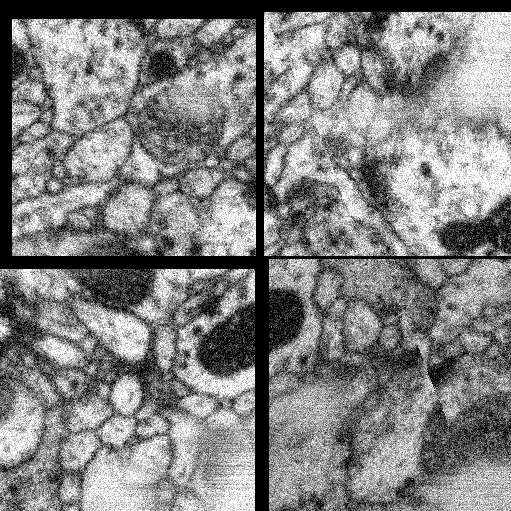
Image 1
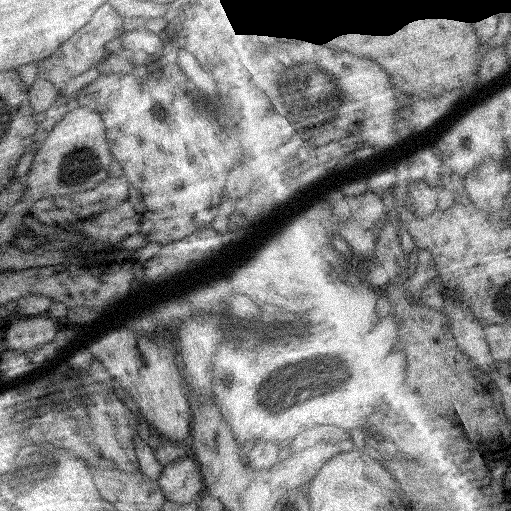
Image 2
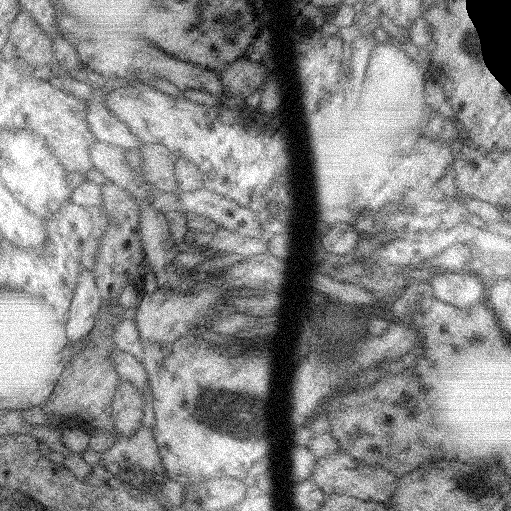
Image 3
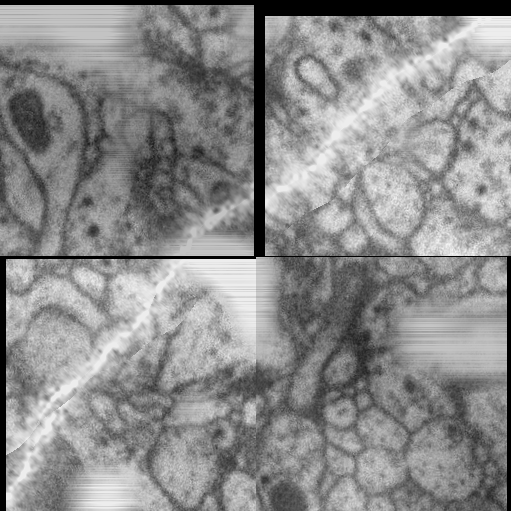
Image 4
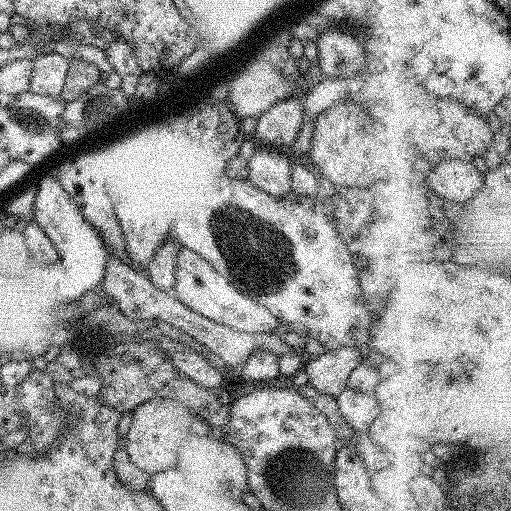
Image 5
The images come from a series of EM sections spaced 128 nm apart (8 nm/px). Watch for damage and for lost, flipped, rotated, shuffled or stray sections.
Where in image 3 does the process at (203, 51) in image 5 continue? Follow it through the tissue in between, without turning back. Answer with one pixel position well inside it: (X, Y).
(238, 79)

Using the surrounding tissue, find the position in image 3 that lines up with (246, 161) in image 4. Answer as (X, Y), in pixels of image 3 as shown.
(268, 190)

